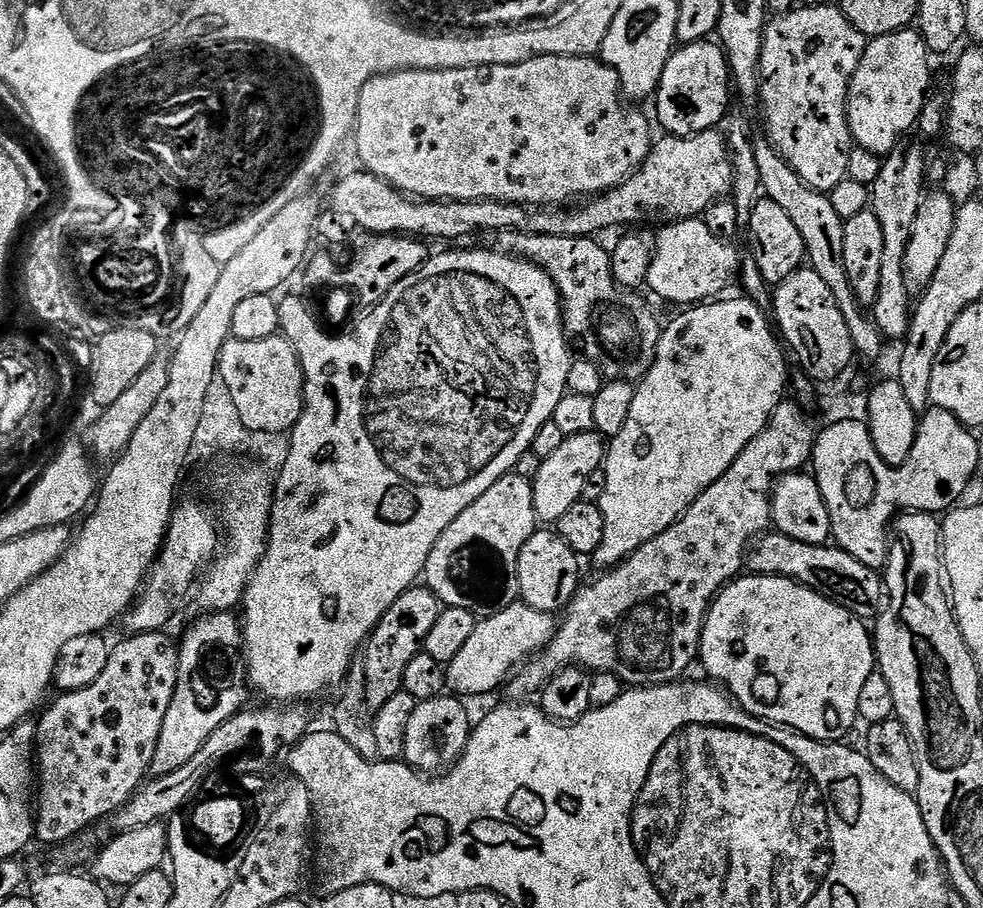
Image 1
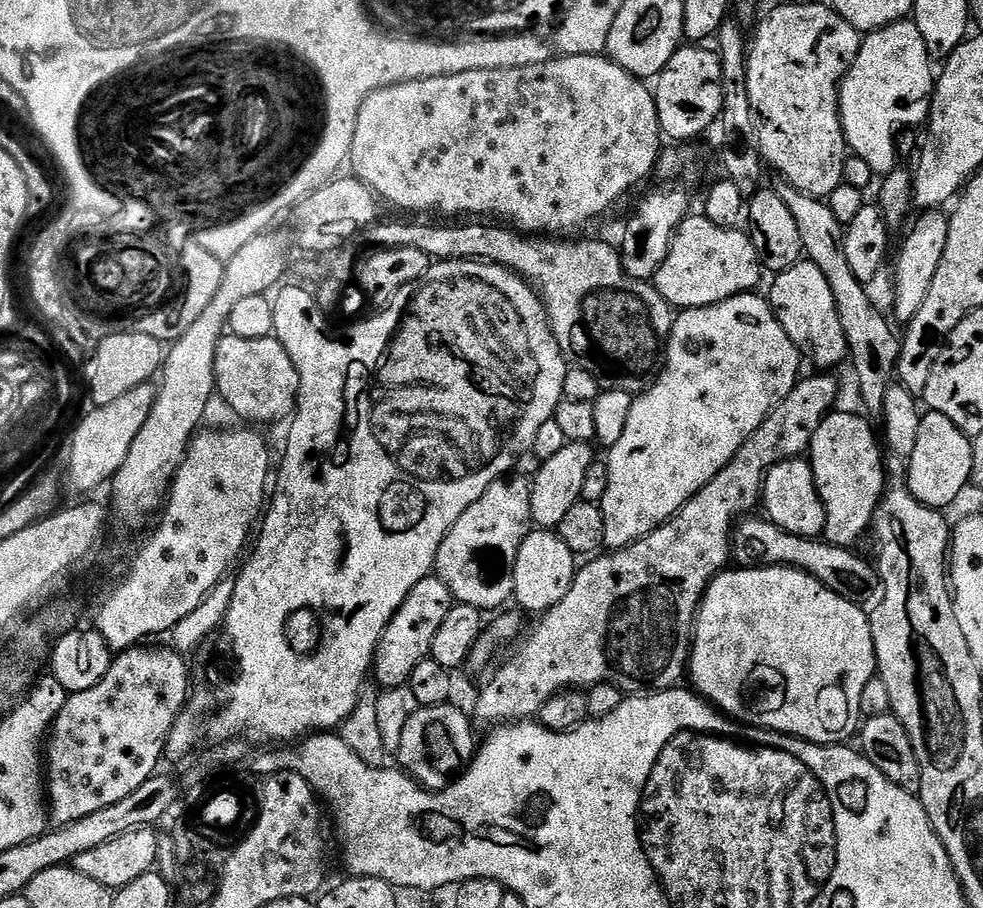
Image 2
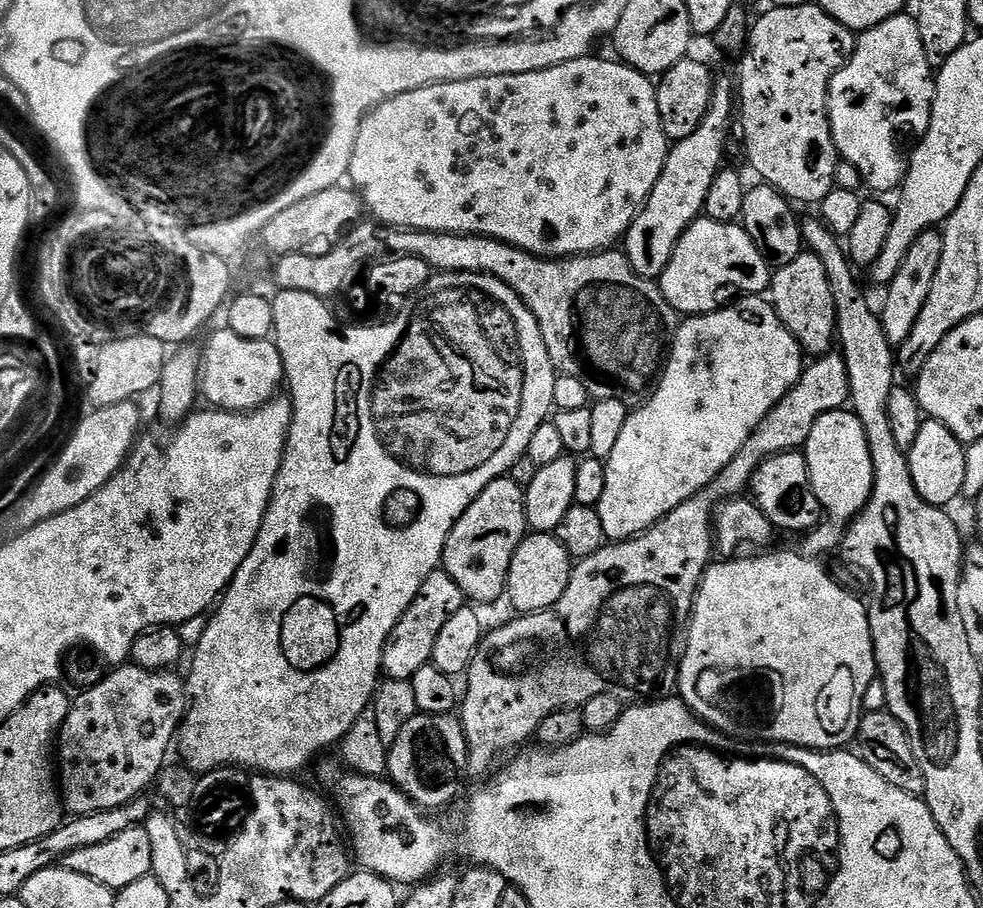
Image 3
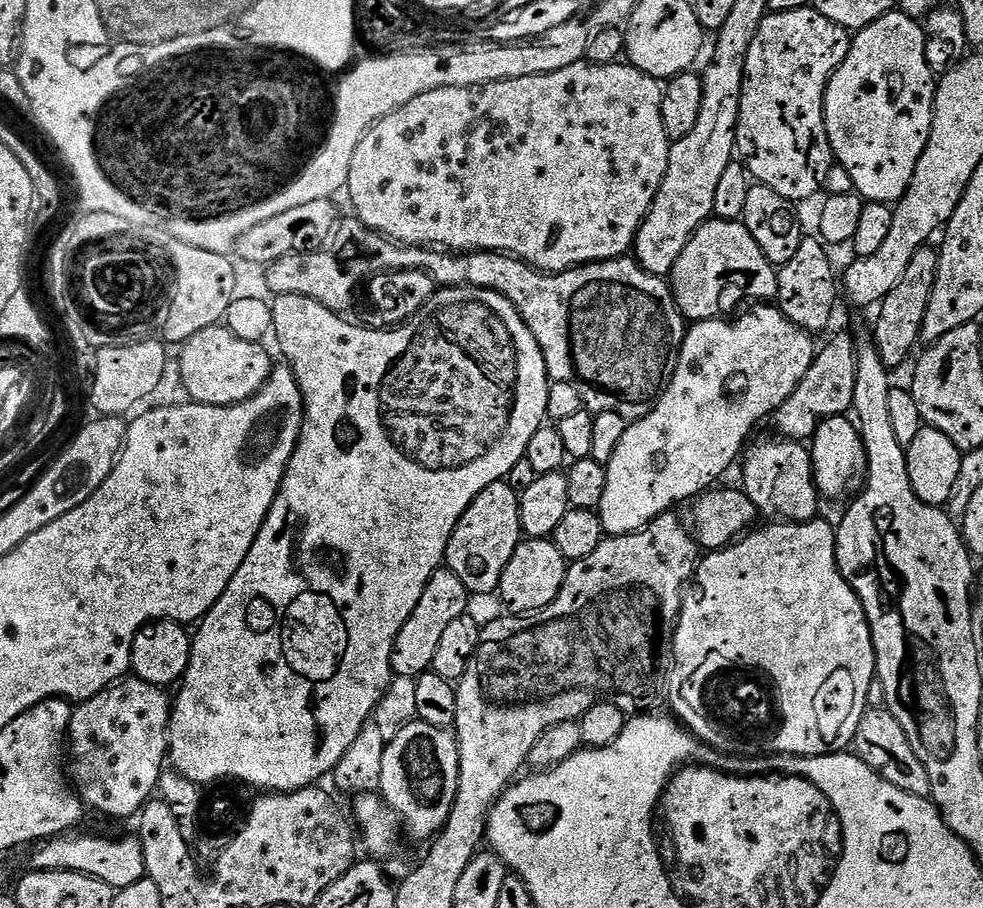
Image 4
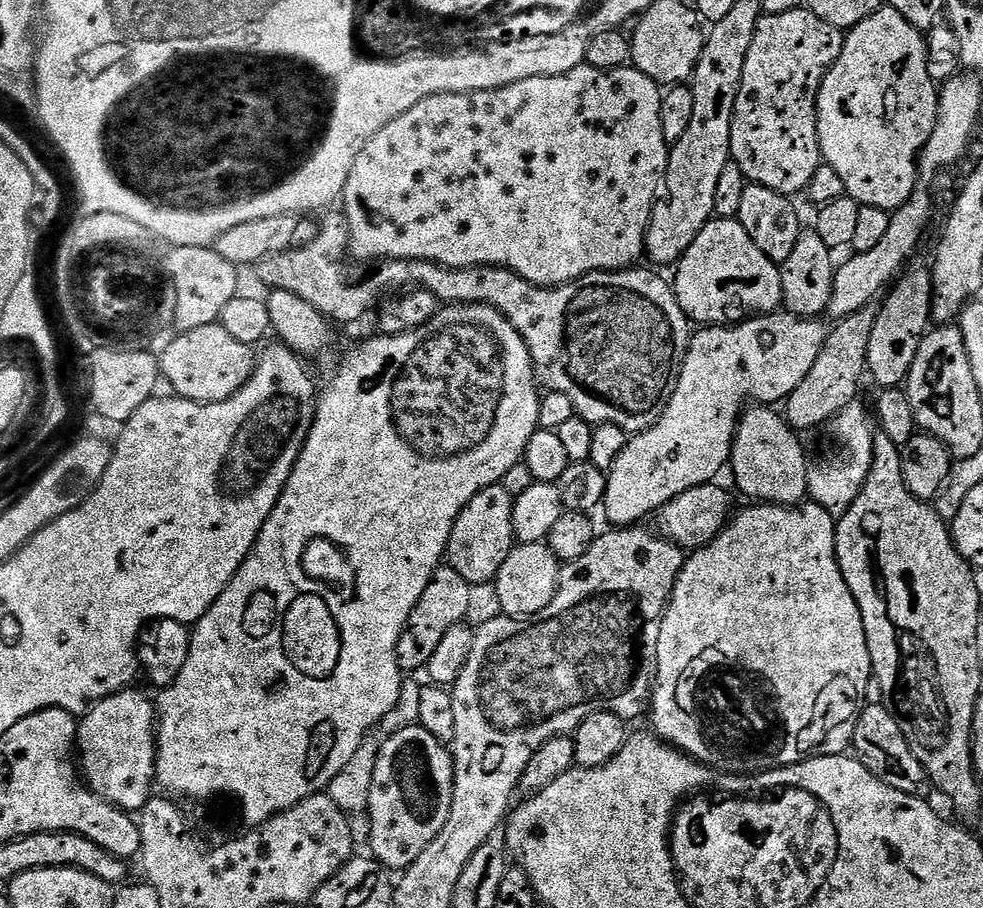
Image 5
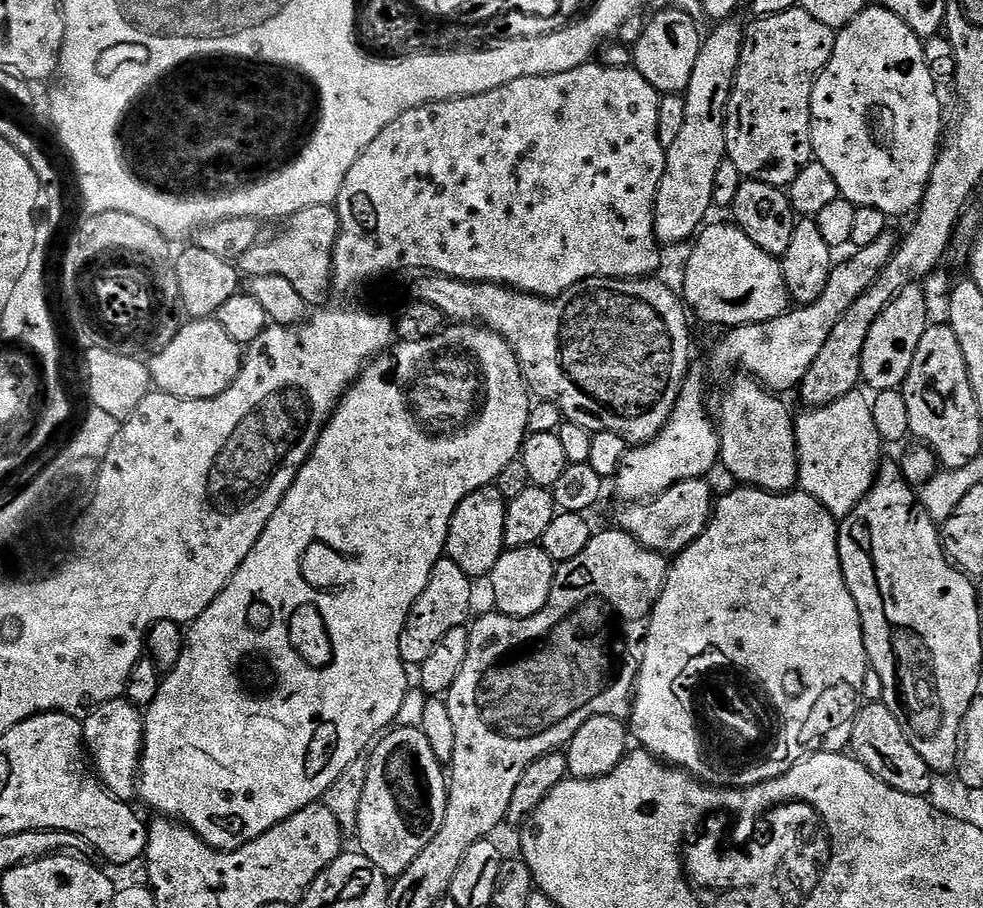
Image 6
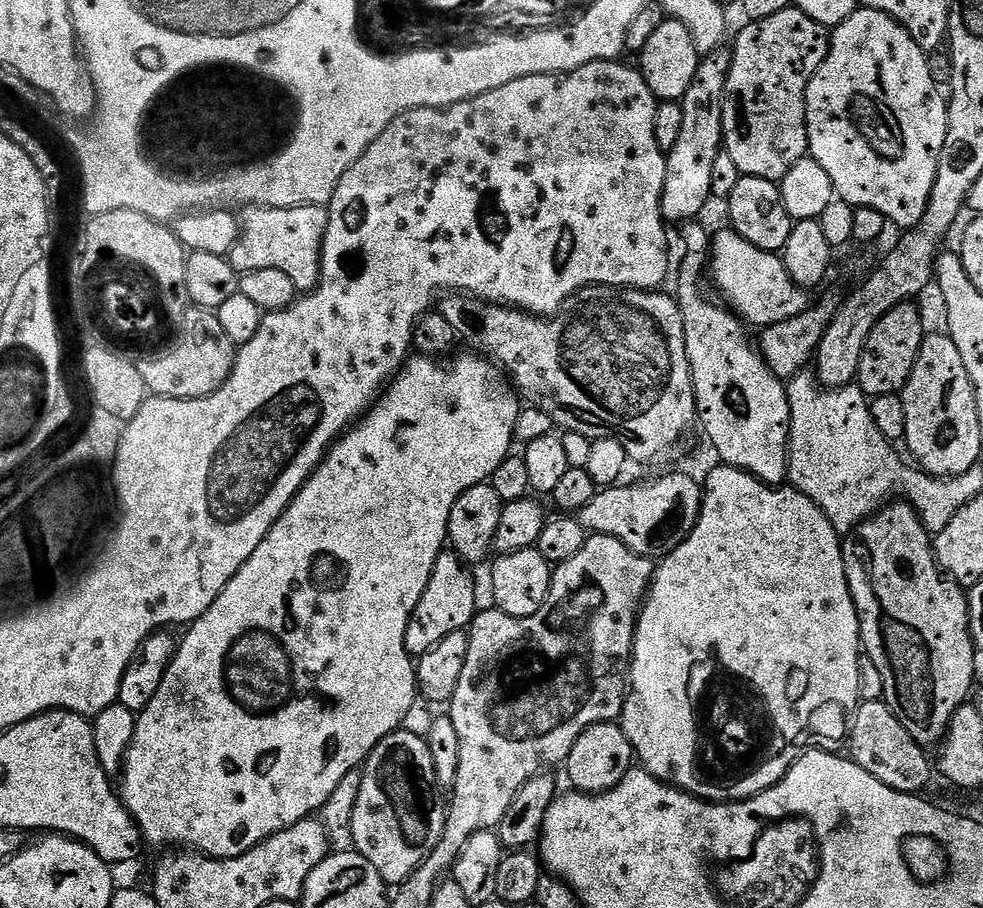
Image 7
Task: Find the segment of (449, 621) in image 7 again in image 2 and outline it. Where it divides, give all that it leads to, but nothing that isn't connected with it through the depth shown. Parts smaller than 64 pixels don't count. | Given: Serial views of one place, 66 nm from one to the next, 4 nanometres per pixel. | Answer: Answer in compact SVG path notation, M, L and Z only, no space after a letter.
M435 574L422 578L422 582L418 582L418 586L410 590L410 594L406 594L406 602L398 606L394 618L390 618L382 638L376 644L371 675L374 680L376 676L375 683L381 689L407 685L410 674L414 674L418 667L418 662L431 657L434 634L438 634L438 629L442 626L446 614L450 614L453 603L450 590Z

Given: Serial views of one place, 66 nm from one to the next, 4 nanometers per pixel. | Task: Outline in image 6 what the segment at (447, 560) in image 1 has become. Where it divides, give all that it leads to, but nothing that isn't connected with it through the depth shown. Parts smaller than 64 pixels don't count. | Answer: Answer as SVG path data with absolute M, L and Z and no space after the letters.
M495 486L480 488L461 502L454 518L450 522L448 543L446 545L447 559L452 560L467 576L487 577L505 552L504 531L508 517L508 504Z

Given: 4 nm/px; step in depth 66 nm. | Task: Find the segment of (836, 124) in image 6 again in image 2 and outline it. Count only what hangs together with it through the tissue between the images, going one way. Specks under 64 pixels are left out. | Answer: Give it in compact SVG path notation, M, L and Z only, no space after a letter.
M911 19L899 20L885 28L879 28L877 32L867 33L860 41L860 49L858 50L858 58L854 58L854 62L850 66L850 70L844 75L844 81L840 84L840 126L844 131L844 140L848 144L849 153L858 158L862 158L862 162L866 162L866 166L870 166L873 174L887 174L897 167L896 160L896 132L900 132L903 128L912 128L915 124L923 125L927 121L932 110L932 94L934 91L934 61L928 56L926 44L922 40L922 34L919 33L918 26Z

